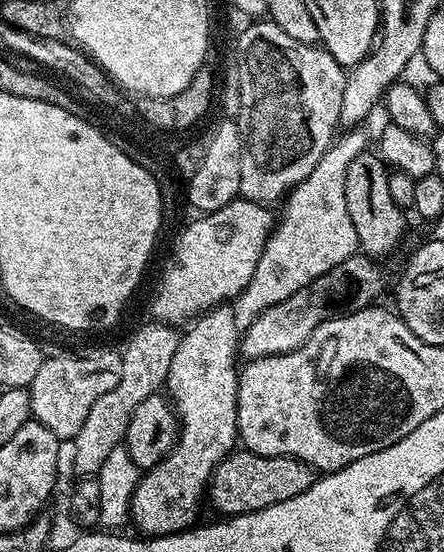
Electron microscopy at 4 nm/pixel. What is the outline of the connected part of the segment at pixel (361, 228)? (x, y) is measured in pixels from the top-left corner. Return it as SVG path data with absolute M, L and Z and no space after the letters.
M365 151L356 155L348 166L344 184L345 202L349 218L358 236L358 248L367 257L383 259L402 241L406 233L406 216L402 208L392 199L392 190L388 188L391 170L377 152Z

